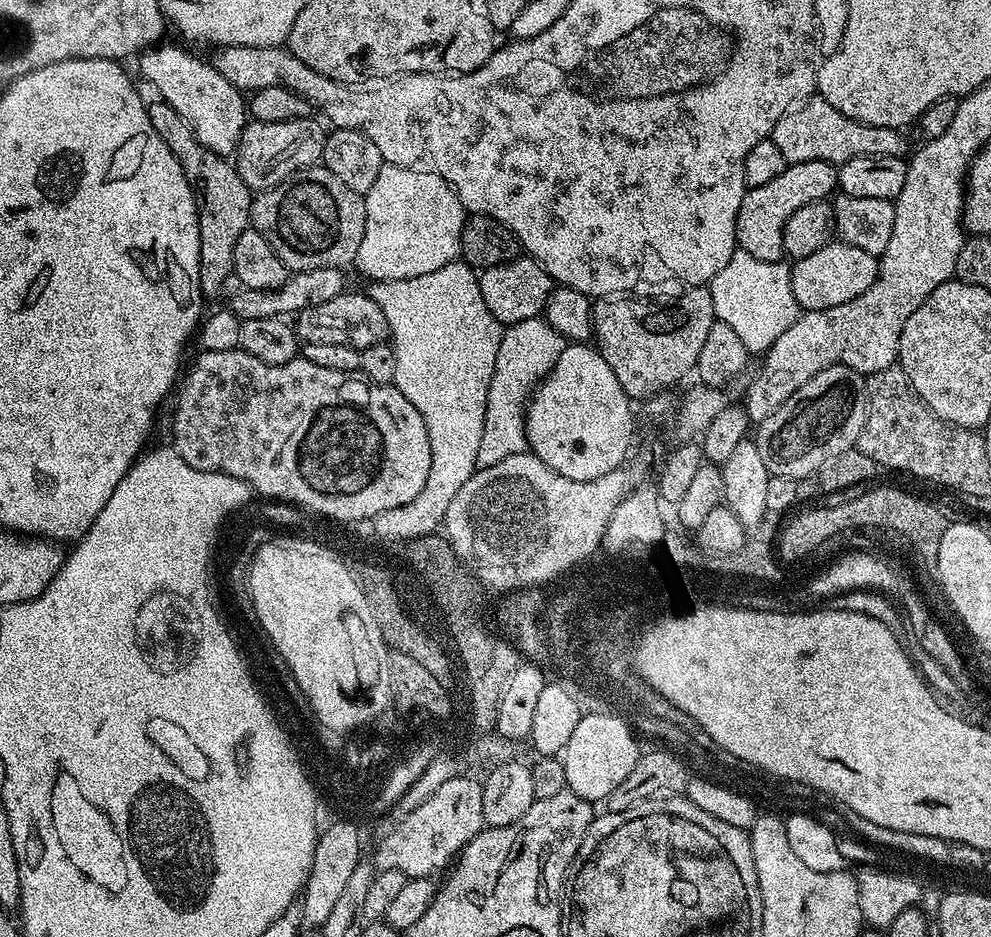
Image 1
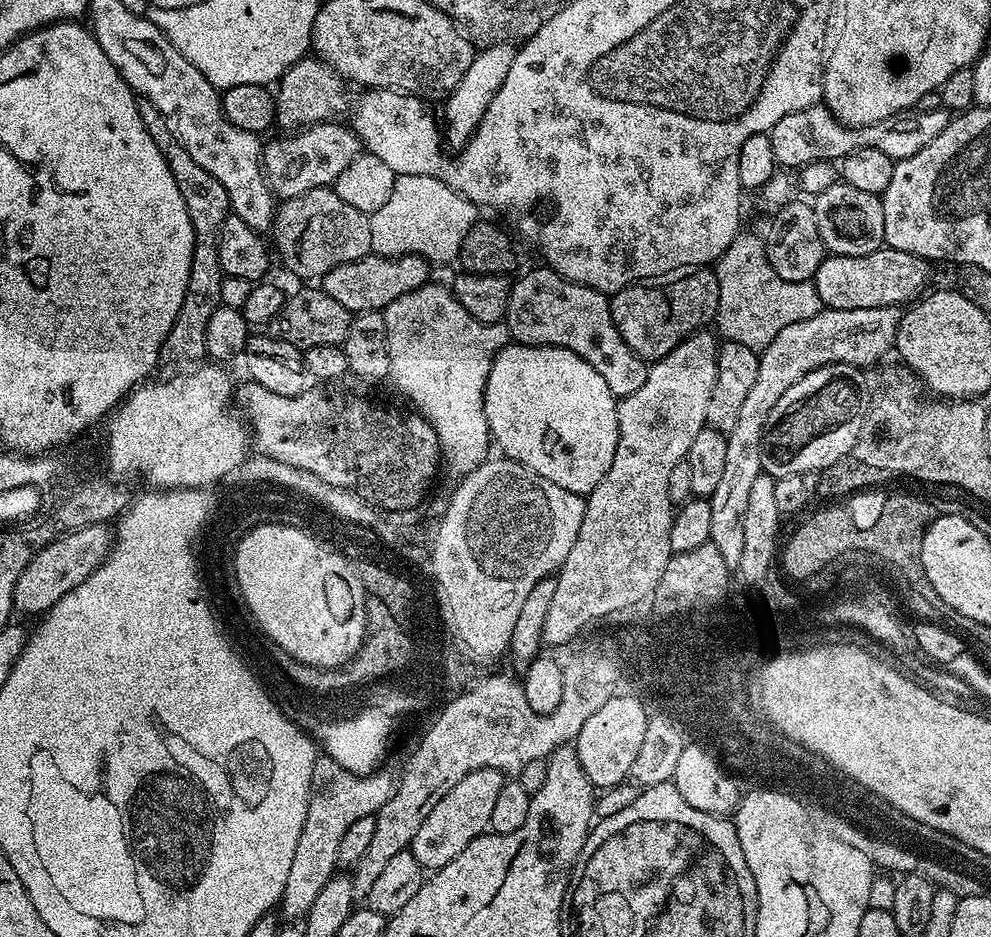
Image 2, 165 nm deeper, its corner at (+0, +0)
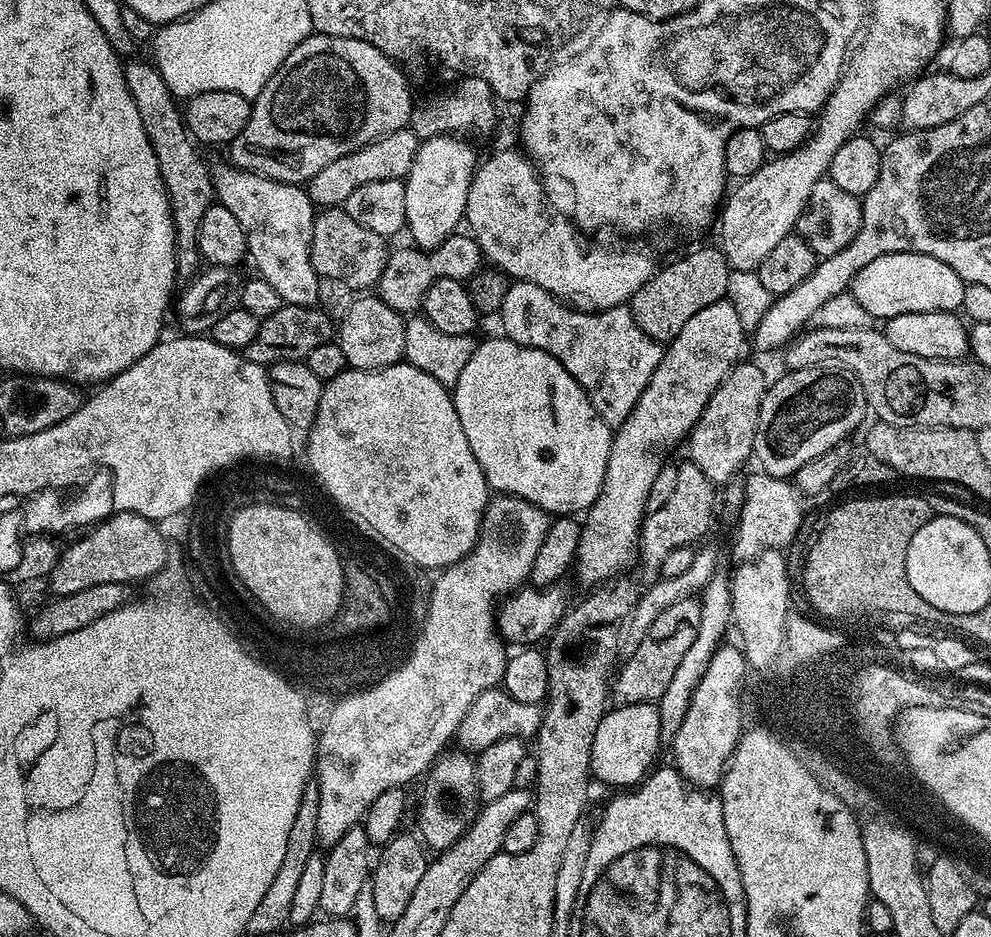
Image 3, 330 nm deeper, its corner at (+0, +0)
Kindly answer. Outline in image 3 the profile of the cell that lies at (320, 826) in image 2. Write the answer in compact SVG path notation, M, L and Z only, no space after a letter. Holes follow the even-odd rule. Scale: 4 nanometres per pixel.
M507 494L493 495L484 509L480 536L470 555L435 577L432 588L436 604L428 621L428 632L424 632L426 642L420 640L422 648L371 686L349 691L329 710L328 721L318 732L314 765L321 845L331 846L346 834L346 830L357 827L368 812L370 802L374 802L382 790L404 788L411 780L419 781L449 747L462 717L479 694L503 683L509 655L498 631L498 601L511 596L531 577L534 558L542 547L542 538L546 538L549 523L549 513L529 500Z

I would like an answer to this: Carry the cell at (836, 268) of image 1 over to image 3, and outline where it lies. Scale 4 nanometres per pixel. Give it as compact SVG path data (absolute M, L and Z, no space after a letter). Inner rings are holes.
M887 252L858 270L850 291L873 321L883 322L898 314L959 313L964 307L964 285L964 279L954 274L946 262L930 254Z

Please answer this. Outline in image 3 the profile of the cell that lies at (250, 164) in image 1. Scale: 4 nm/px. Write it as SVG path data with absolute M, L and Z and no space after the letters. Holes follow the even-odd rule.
M409 127L362 145L360 149L330 162L324 169L318 171L318 174L314 174L312 180L306 184L308 196L313 205L321 209L338 208L344 205L350 194L354 194L354 190L358 190L358 186L366 186L366 182L403 180L414 162L419 145L420 140Z

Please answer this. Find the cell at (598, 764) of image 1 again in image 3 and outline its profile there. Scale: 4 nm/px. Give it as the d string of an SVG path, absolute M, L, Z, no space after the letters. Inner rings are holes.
M655 703L622 704L613 707L605 711L602 722L598 722L598 730L594 734L594 746L590 750L591 775L595 779L597 776L602 783L616 788L612 790L631 789L653 771L660 744L662 737L659 710Z

